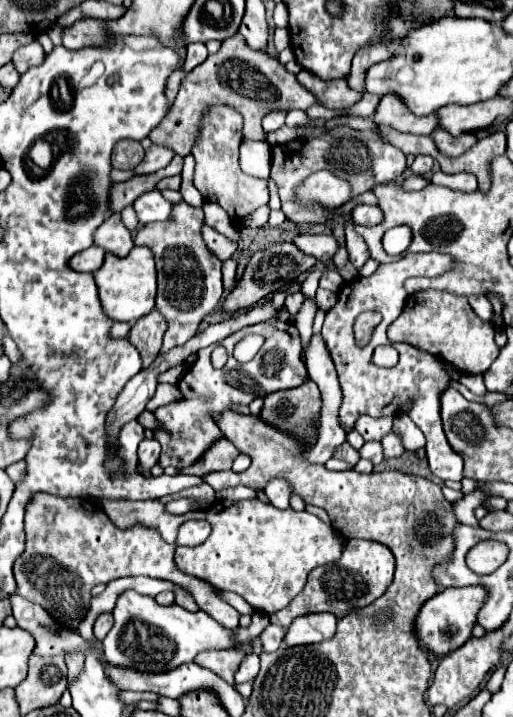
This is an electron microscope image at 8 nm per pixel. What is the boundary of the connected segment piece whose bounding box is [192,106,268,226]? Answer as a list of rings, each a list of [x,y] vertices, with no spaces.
[[[212,106],[204,116],[200,136],[196,140],[196,146],[192,148],[192,154],[196,158],[194,186],[200,190],[204,200],[220,204],[236,226],[242,226],[242,222],[254,210],[258,210],[262,204],[268,202],[268,182],[248,176],[240,170],[238,164],[240,142],[242,142],[242,116],[230,106]]]

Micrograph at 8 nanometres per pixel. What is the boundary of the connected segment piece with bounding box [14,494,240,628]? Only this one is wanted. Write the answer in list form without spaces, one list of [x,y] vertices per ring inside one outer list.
[[[34,494],[32,502],[28,502],[26,506],[24,530],[26,530],[26,548],[24,548],[24,554],[20,554],[20,558],[14,562],[14,578],[18,582],[16,594],[44,606],[58,622],[70,628],[78,628],[78,622],[86,616],[90,608],[90,598],[92,598],[90,590],[96,584],[108,584],[122,576],[150,576],[150,578],[162,578],[162,580],[180,584],[194,594],[200,610],[204,610],[206,614],[212,614],[216,622],[228,628],[238,626],[238,620],[240,620],[238,610],[234,610],[228,602],[218,600],[212,594],[212,588],[204,584],[200,578],[192,578],[190,574],[184,574],[182,570],[178,570],[178,566],[174,566],[174,548],[166,544],[160,538],[160,534],[156,534],[154,528],[148,530],[146,526],[136,522],[134,526],[120,530],[98,504],[86,498],[56,498],[50,494]]]

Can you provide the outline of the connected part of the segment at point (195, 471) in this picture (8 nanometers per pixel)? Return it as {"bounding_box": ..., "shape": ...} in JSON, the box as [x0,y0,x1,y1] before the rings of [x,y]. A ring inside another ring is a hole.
{"bounding_box":[178,438,240,478],"shape":[[[220,438],[220,442],[216,442],[216,446],[212,446],[212,450],[204,454],[204,458],[200,458],[200,462],[194,462],[188,468],[180,468],[178,474],[192,474],[192,476],[204,478],[204,474],[210,474],[210,472],[230,470],[238,454],[240,450],[236,450],[228,438]]]}

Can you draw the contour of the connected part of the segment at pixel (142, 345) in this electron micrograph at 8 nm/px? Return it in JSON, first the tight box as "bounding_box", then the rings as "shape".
{"bounding_box":[128,310,166,368],"shape":[[[152,310],[150,314],[140,318],[132,326],[128,340],[140,352],[142,368],[148,368],[154,362],[156,354],[160,352],[164,332],[166,332],[166,322],[164,322],[164,316],[158,310]]]}

